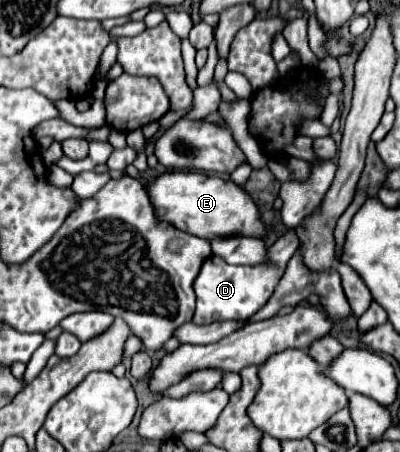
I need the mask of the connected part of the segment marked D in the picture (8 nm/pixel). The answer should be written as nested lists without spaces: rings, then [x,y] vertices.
[[[287,230],[285,236],[277,238],[267,248],[267,262],[255,266],[229,266],[219,256],[205,260],[193,288],[197,294],[197,310],[193,316],[195,324],[211,324],[217,320],[247,320],[261,310],[271,298],[277,282],[281,280],[289,258],[297,252],[297,236]]]

